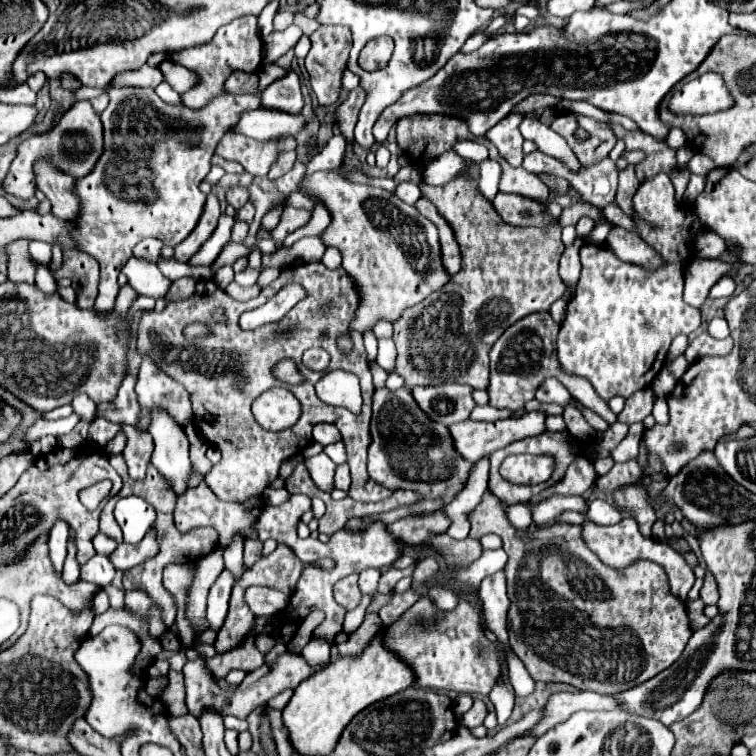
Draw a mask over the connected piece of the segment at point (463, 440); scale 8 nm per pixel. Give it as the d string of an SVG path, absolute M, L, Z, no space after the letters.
M530 411L530 413L524 413L522 417L510 417L510 419L492 421L492 423L480 423L480 421L466 419L466 421L458 423L458 425L452 425L450 427L450 433L454 437L454 443L456 443L458 453L466 461L474 463L480 457L490 455L496 449L502 449L502 447L510 445L512 441L518 441L518 439L526 439L526 437L534 437L538 433L544 433L546 431L546 423L544 421L546 421L546 413L544 411Z

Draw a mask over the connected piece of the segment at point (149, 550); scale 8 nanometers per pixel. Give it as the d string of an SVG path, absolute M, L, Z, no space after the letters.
M154 525L146 533L146 537L136 543L136 545L128 545L128 543L120 543L116 547L116 551L110 555L110 561L116 569L130 569L134 565L144 563L146 559L154 557L158 553L158 545L156 545L156 530Z

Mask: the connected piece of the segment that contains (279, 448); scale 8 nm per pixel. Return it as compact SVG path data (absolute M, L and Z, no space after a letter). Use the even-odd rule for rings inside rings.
M304 263L298 267L292 265L292 267L282 269L282 273L276 281L272 281L268 287L264 287L256 299L250 299L246 303L232 299L224 289L218 289L214 285L214 281L198 281L196 293L190 299L178 301L178 303L168 303L168 307L162 313L152 313L152 311L144 313L144 317L138 325L138 351L142 355L148 353L164 373L168 373L170 377L174 377L188 389L198 427L200 427L200 423L204 423L208 427L208 429L200 429L202 435L210 443L214 443L222 449L222 461L214 469L210 469L210 473L206 473L206 485L216 493L216 497L220 501L246 503L254 497L262 497L264 489L278 477L278 469L280 469L282 461L290 459L296 453L301 453L304 447L313 440L312 427L318 423L334 423L342 433L342 439L348 449L348 465L350 465L350 473L352 473L352 485L348 489L348 497L368 503L368 501L382 501L394 493L394 489L386 489L384 485L370 481L370 475L366 471L366 455L368 455L368 447L370 447L370 415L372 415L374 385L372 385L372 375L370 375L362 335L358 331L350 329L350 321L354 317L356 305L358 305L356 287L354 287L352 279L344 273L344 269L330 271L322 263ZM288 283L302 285L306 291L306 297L300 303L296 303L286 313L284 319L280 319L274 325L258 327L256 331L242 331L238 327L238 317L244 311L260 307L272 295L276 295L282 285L288 285ZM216 309L224 309L224 315L226 315L224 321L212 319L212 313ZM194 321L208 323L208 327L214 331L214 335L208 339L188 341L184 345L182 329ZM322 333L328 335L324 341L320 339ZM340 335L352 337L354 347L350 353L342 353L338 349L336 341ZM310 347L322 347L332 355L330 369L352 371L354 375L360 377L362 399L364 399L360 415L354 415L348 409L326 405L316 397L314 385L318 381L318 373L314 373L302 365L302 353L304 353L304 349L310 349ZM282 359L292 359L296 363L296 367L304 375L304 383L288 385L284 381L278 381L272 375L274 365ZM236 375L248 377L248 385L242 391L234 389ZM272 387L288 387L296 395L296 399L302 403L300 421L294 427L290 427L286 431L278 431L278 433L272 433L272 431L266 431L264 427L260 427L250 411L252 401Z

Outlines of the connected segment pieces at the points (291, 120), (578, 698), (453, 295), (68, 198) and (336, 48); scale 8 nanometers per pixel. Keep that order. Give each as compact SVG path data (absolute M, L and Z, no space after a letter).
M260 107L254 111L242 113L238 123L232 125L230 131L242 133L242 135L256 139L256 141L272 141L282 135L296 137L306 127L306 123L308 121L302 115L292 115L286 111Z
M554 693L548 703L546 703L546 717L542 723L538 723L532 731L528 731L526 735L536 735L540 737L544 731L548 731L550 727L554 727L556 723L560 723L562 719L566 721L572 713L580 711L580 709L602 709L602 711L610 711L610 709L622 709L620 701L616 701L614 697L602 697L596 693Z
M468 161L468 173L472 179L456 179L446 187L422 185L422 195L428 197L438 211L452 225L456 239L462 249L462 269L450 277L450 281L430 293L426 301L406 309L398 321L394 321L394 343L398 349L394 373L404 379L406 387L416 385L442 385L442 383L466 383L474 389L486 389L488 385L488 351L496 339L504 333L506 327L518 319L536 313L548 311L550 305L564 295L564 281L558 275L558 261L564 253L564 243L560 239L562 229L570 223L576 223L580 217L588 215L596 223L602 221L602 211L590 207L588 203L572 203L562 211L562 215L548 227L512 227L502 221L494 211L492 203L478 193L478 165Z
M48 159L38 161L36 177L38 177L38 189L52 203L52 215L66 223L74 221L72 217L74 215L78 217L80 209L80 197L74 189L74 179L66 173L60 173Z
M328 25L328 27L318 27L312 35L312 49L306 55L306 71L310 75L310 85L320 101L320 105L334 105L340 97L342 91L342 71L346 69L346 61L348 61L348 53L350 53L350 45L352 45L352 37L350 37L350 29L342 27L342 25Z

